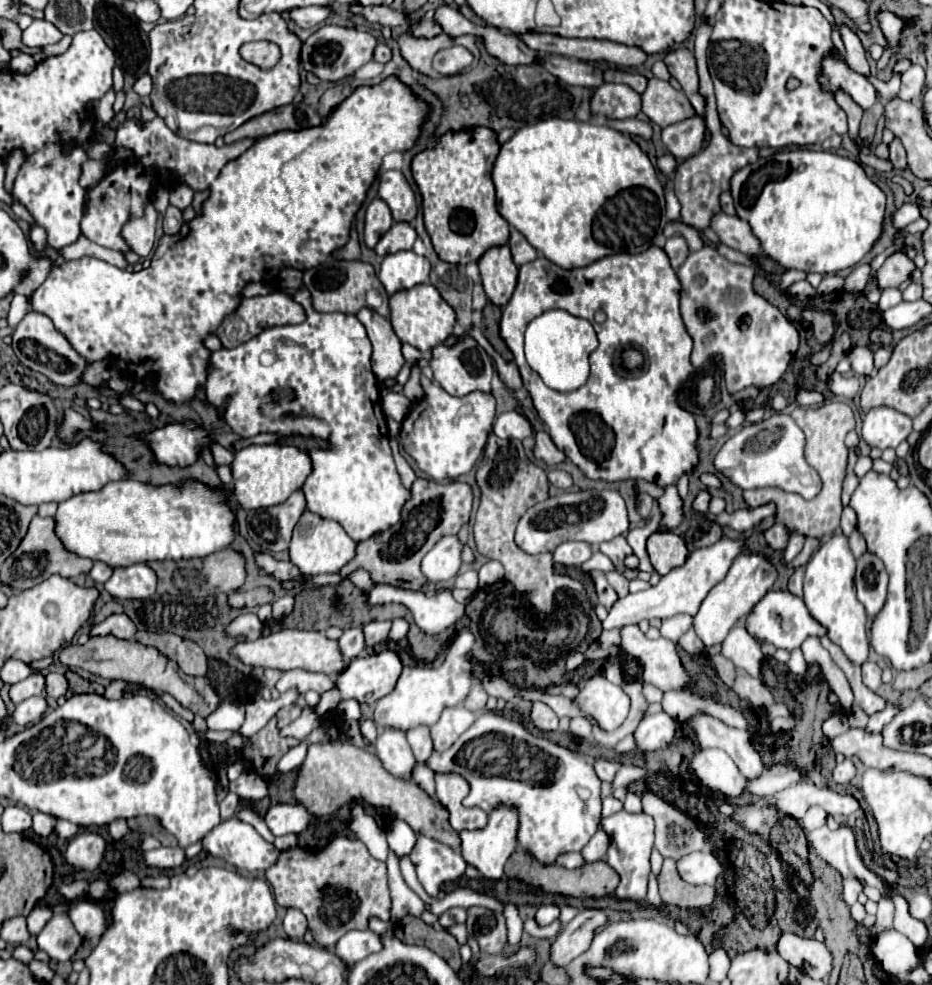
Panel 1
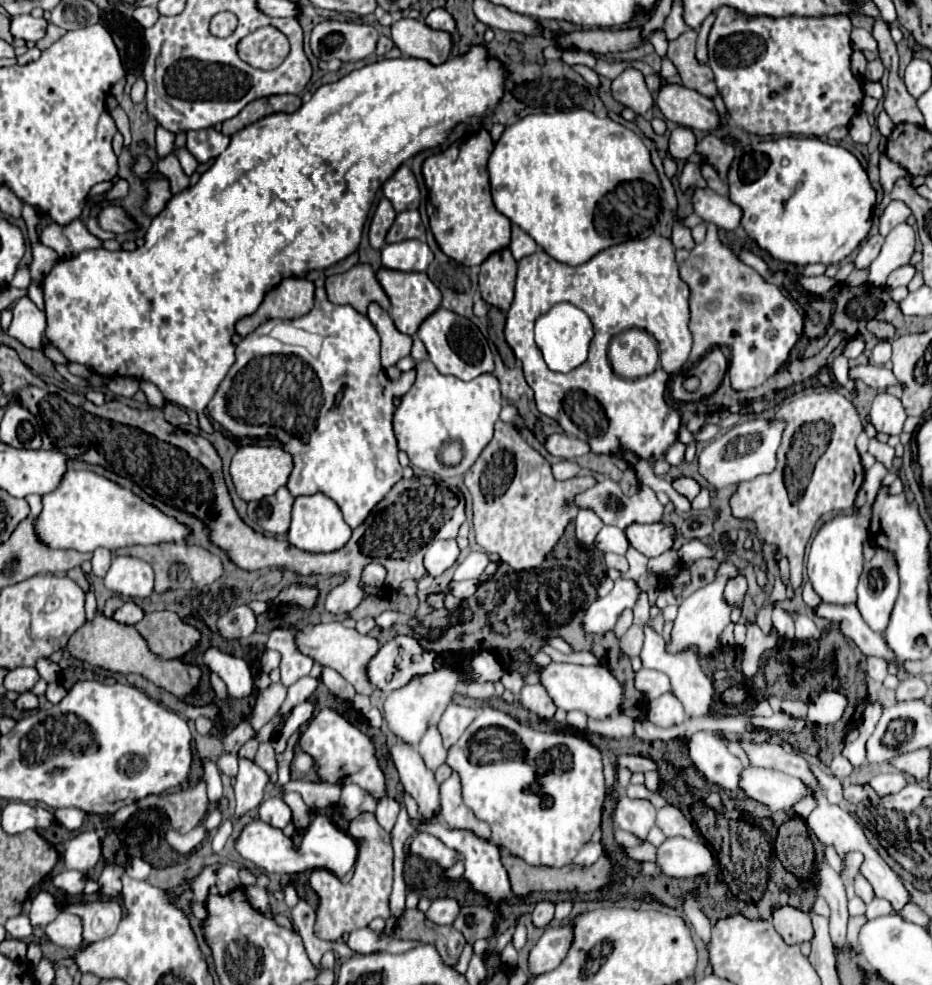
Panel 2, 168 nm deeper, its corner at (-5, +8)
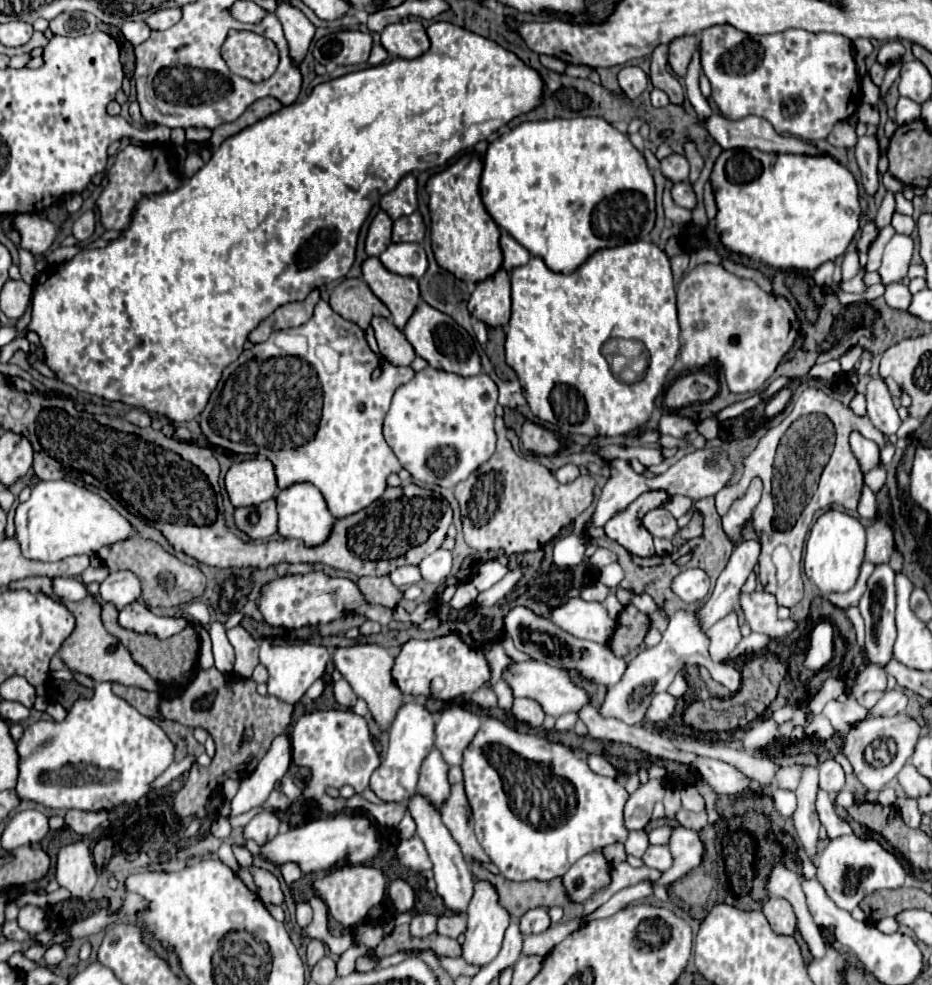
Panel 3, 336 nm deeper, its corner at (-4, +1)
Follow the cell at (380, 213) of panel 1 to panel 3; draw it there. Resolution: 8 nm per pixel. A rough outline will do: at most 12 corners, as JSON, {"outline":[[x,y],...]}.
{"outline":[[379,212],[365,250],[379,256],[391,244],[391,218]]}

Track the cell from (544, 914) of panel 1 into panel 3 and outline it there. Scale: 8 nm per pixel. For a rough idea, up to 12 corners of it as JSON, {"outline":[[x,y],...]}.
{"outline":[[545,908],[521,916],[523,934],[545,932],[551,924]]}

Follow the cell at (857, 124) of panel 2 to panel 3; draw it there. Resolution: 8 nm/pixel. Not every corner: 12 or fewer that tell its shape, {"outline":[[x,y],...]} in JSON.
{"outline":[[873,136],[857,138],[855,158],[865,190],[875,194],[879,146]]}

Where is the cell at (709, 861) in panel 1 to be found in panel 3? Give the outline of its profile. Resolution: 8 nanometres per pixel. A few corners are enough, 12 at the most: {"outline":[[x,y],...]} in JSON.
{"outline":[[649,846],[643,862],[665,872],[673,866],[669,846]]}

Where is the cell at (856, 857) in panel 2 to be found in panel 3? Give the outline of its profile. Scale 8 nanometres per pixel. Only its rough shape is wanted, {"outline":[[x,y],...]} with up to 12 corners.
{"outline":[[841,836],[817,880],[851,912],[881,888],[901,888],[901,862],[877,840]]}

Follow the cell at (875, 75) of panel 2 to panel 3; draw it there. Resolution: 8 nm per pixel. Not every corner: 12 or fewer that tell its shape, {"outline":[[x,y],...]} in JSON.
{"outline":[[869,78],[861,82],[861,98],[871,106],[879,102],[879,86]]}

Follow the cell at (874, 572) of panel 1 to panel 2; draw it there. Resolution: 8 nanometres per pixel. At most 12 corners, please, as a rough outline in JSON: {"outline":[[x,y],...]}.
{"outline":[[876,549],[864,563],[858,601],[866,625],[884,633],[898,597],[898,567]]}

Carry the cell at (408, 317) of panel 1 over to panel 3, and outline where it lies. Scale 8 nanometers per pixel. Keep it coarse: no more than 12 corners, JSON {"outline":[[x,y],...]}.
{"outline":[[377,258],[363,278],[403,330],[421,300],[417,280],[391,274]]}

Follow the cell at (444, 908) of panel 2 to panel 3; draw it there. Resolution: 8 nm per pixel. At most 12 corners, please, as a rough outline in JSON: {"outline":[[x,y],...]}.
{"outline":[[417,914],[411,920],[413,936],[437,930],[437,914]]}

